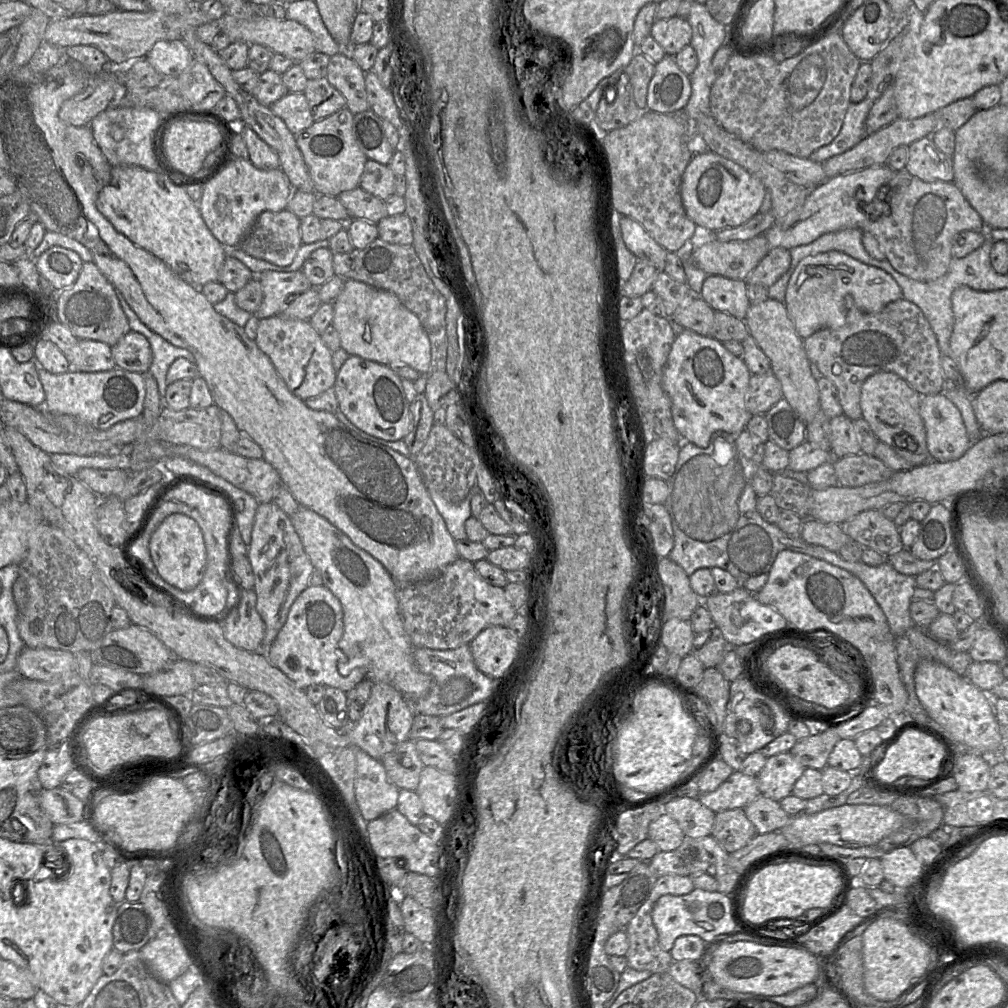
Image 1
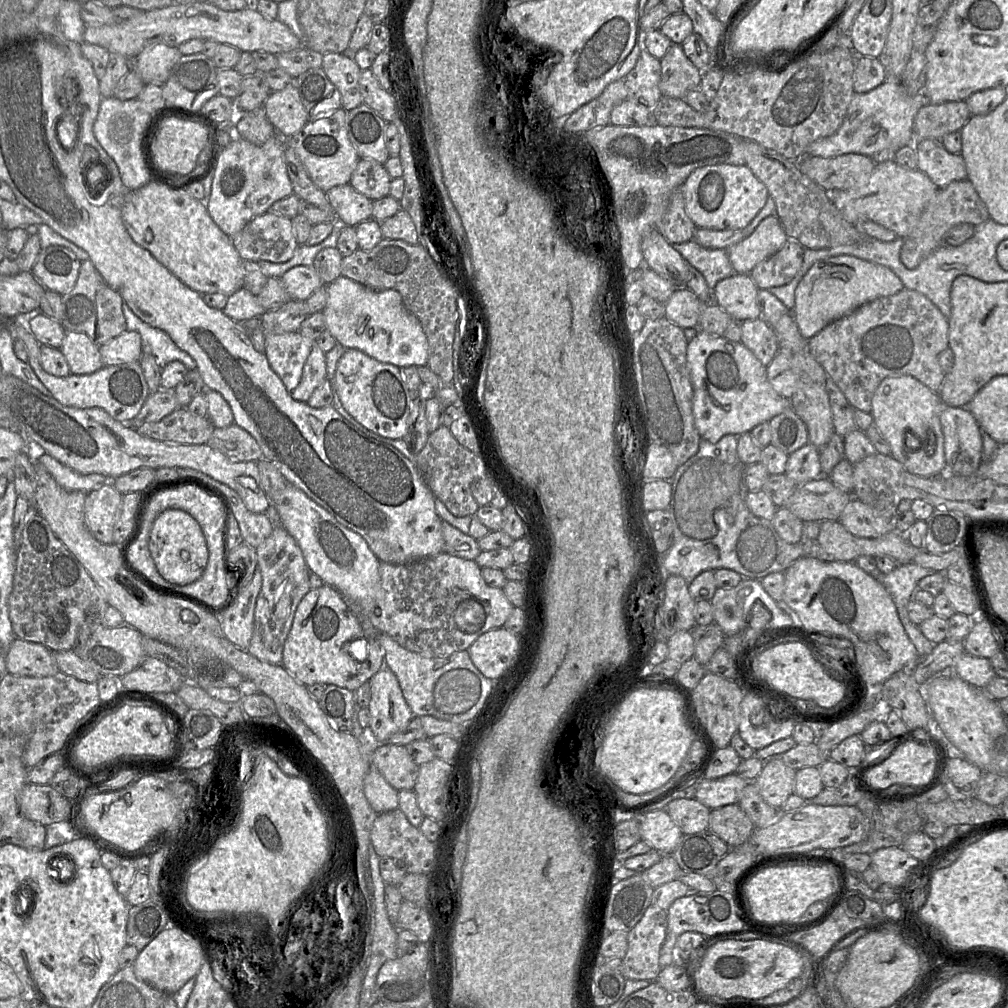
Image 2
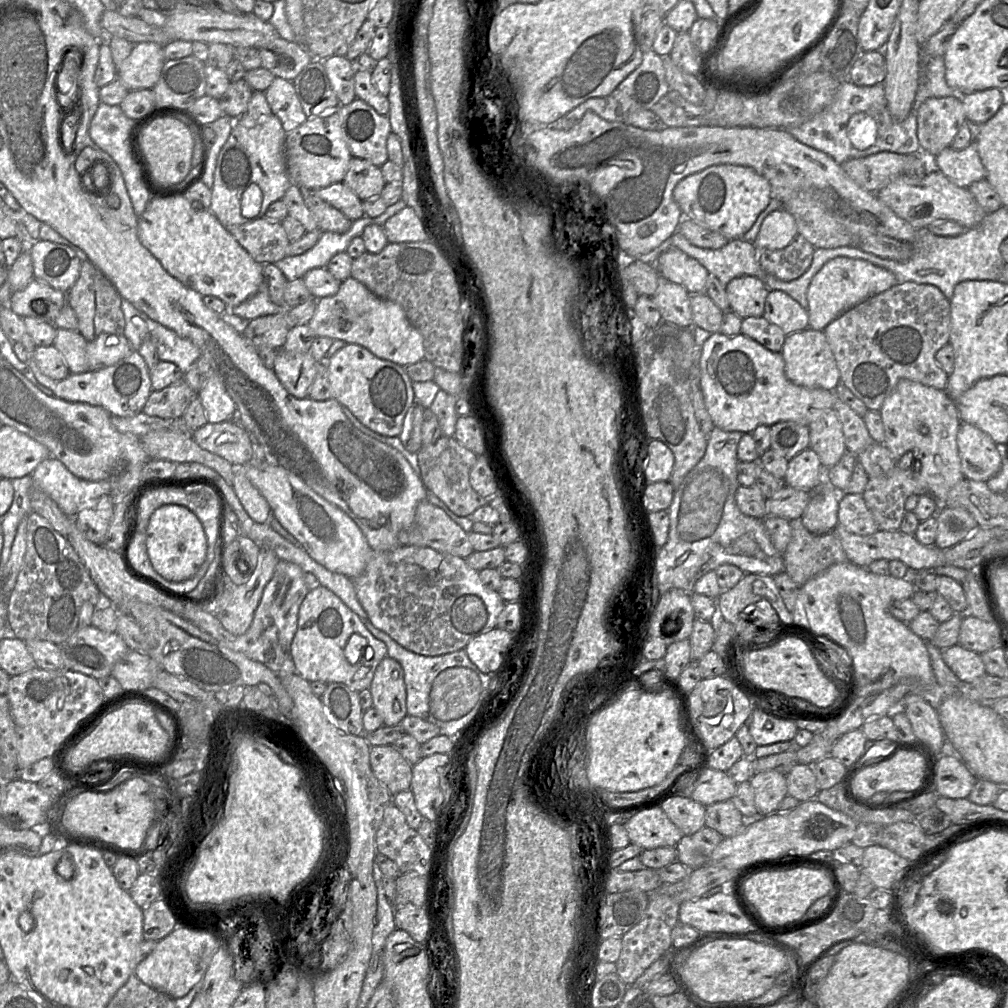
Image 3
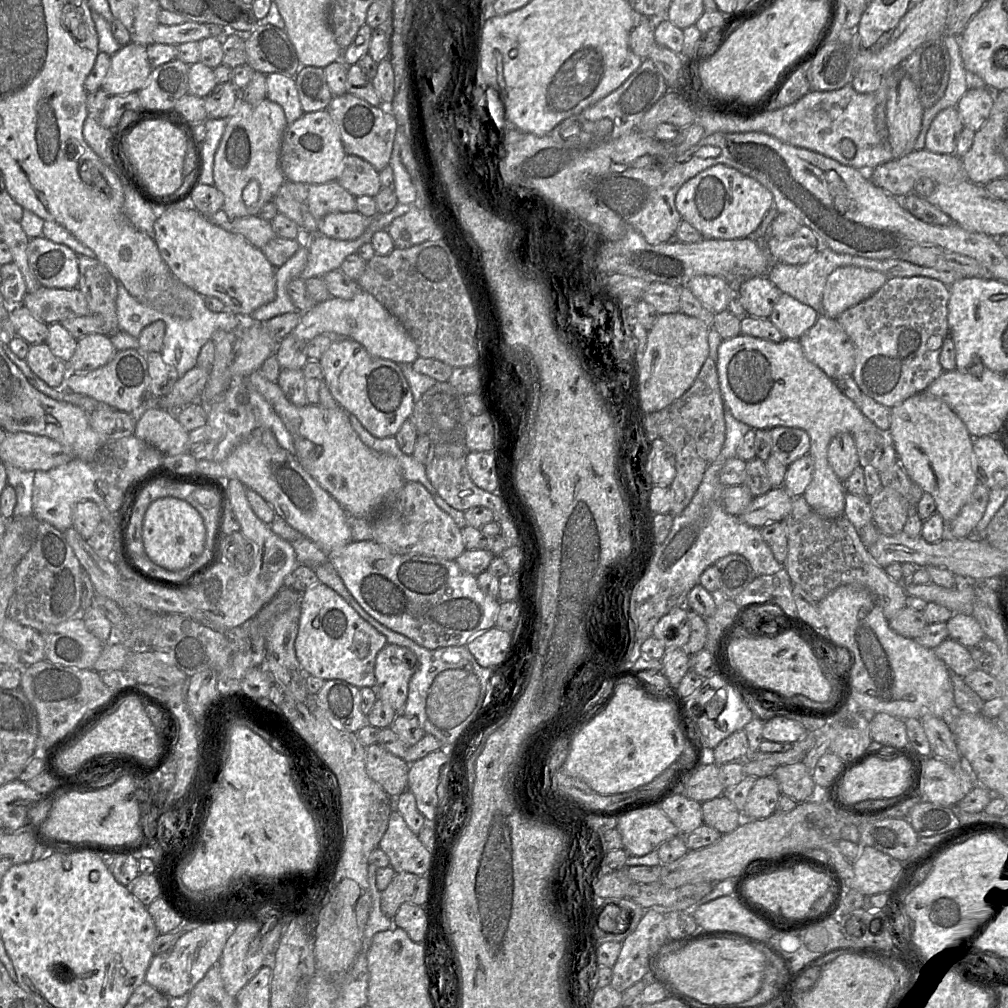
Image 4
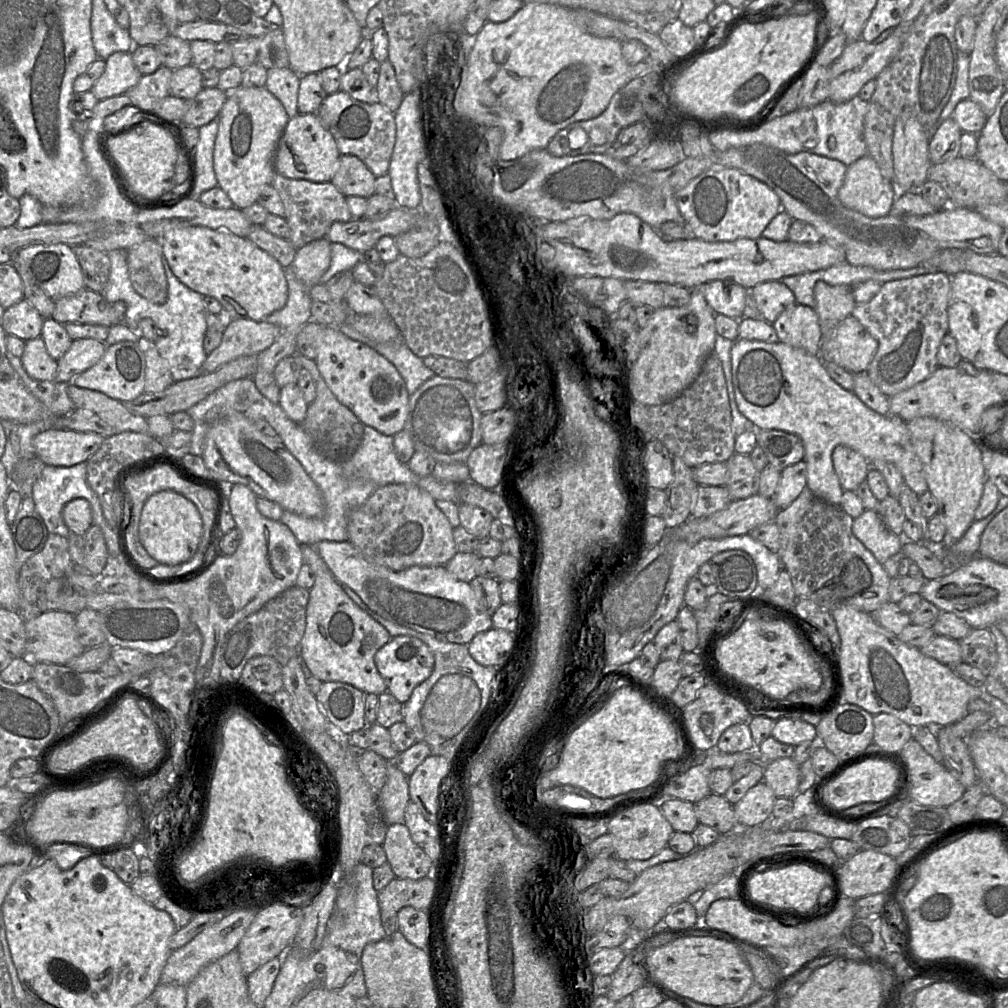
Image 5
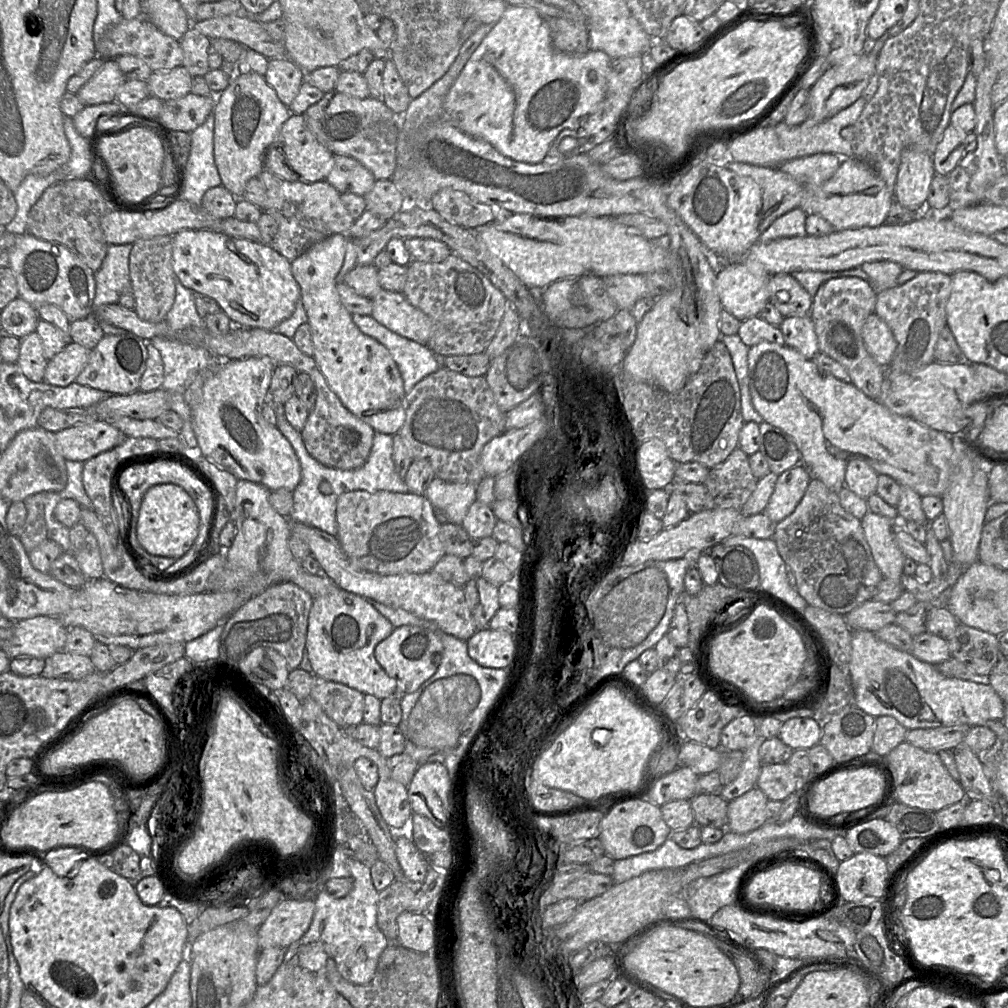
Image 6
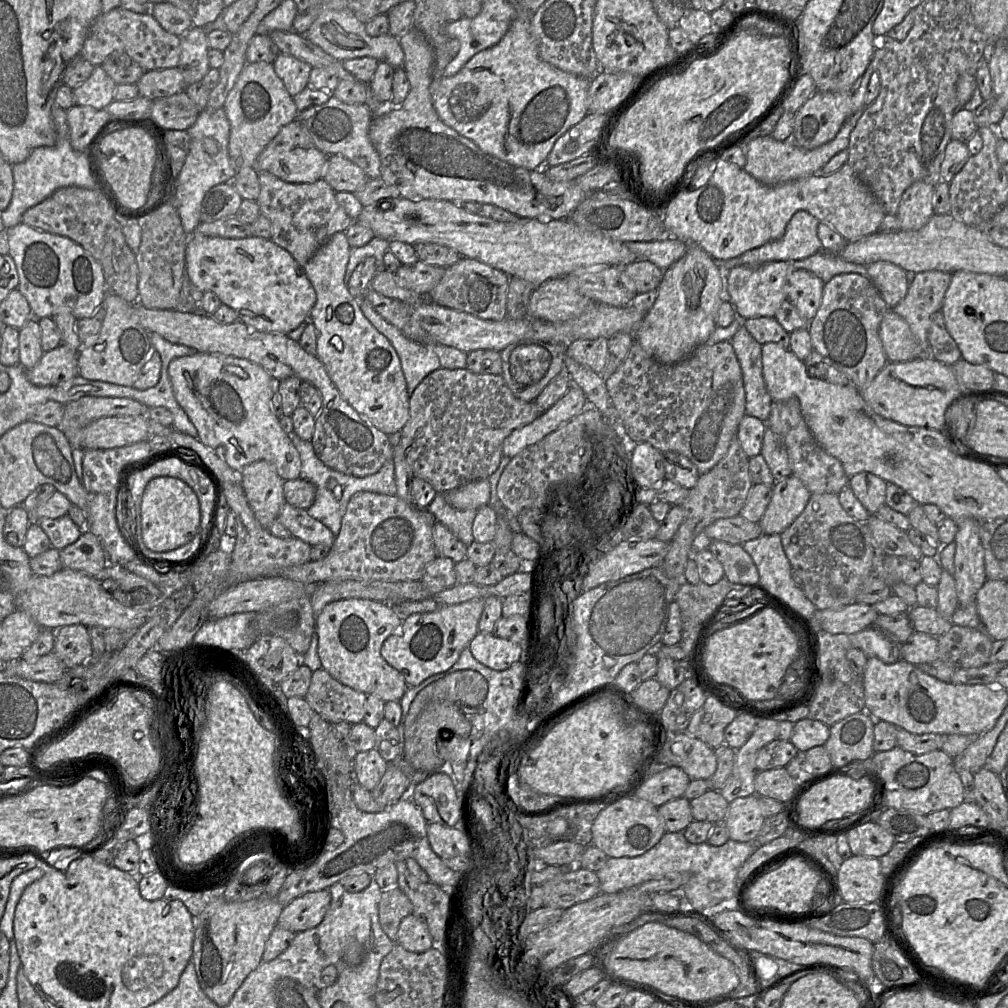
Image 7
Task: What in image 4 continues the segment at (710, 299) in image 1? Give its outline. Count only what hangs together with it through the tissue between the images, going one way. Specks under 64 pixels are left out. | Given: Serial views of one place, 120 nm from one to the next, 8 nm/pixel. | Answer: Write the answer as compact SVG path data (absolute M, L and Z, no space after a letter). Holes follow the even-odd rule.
M767 276L750 278L737 288L746 315L757 318L769 318L783 293Z

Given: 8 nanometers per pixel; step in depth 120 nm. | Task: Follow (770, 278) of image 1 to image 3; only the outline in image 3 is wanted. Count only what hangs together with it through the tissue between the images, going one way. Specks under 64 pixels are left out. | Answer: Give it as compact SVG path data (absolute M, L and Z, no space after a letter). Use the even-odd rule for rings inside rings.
M802 235L796 237L783 249L777 250L758 250L759 262L762 269L768 274L773 275L782 281L791 281L803 275L811 265L815 247L808 242Z

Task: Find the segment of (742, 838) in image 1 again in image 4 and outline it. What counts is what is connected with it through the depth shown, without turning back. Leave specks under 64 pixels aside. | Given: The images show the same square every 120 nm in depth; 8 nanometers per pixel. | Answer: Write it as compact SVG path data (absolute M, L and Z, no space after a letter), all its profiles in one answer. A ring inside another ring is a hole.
M724 794L701 803L701 811L703 823L721 834L732 832L744 820L743 813Z

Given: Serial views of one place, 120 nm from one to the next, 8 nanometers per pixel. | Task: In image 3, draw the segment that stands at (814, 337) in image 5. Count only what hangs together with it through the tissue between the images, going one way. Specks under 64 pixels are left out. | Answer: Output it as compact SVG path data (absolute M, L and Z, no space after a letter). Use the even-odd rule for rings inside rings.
M779 290L769 291L762 316L778 326L786 336L809 327L807 309L787 293Z

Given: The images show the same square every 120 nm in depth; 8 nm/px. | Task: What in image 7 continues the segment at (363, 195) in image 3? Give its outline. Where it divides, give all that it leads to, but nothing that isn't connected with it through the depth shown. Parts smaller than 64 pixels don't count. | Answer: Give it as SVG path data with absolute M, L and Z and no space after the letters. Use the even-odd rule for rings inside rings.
M342 155L328 156L322 179L335 192L350 193L362 189L369 180L366 173L358 165Z

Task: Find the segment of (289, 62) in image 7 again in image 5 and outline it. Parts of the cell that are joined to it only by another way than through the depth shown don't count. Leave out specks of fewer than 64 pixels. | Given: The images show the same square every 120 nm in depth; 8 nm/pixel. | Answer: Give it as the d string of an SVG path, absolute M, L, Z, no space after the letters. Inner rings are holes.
M290 67L267 70L265 87L282 103L289 118L299 114L299 84L300 76Z

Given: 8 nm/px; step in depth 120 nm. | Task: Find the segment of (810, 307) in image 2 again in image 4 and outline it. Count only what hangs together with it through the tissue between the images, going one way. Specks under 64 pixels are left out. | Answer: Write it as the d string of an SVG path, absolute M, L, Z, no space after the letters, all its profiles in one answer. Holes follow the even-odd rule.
M843 266L835 269L827 278L822 299L822 313L837 318L846 309L855 306L877 292L888 280L881 272L856 266Z

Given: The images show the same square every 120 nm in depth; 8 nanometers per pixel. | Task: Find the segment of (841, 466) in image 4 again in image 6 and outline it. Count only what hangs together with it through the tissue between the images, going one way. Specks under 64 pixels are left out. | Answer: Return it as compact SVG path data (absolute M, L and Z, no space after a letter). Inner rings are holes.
M851 458L846 466L845 486L863 499L876 493L878 473L863 459Z

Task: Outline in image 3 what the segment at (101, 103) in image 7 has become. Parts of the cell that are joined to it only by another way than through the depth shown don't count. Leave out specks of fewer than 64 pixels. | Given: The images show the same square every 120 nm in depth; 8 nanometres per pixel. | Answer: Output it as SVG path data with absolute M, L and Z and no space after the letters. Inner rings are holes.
M153 42L133 44L130 55L117 69L117 78L129 91L152 89L165 62L163 45Z

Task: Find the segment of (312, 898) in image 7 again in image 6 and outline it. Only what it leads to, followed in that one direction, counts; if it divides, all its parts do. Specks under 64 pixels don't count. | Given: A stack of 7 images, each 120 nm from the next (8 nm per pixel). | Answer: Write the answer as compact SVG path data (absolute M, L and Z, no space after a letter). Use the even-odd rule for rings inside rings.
M287 898L279 903L258 928L260 950L270 947L288 948L309 929L315 912L314 900Z

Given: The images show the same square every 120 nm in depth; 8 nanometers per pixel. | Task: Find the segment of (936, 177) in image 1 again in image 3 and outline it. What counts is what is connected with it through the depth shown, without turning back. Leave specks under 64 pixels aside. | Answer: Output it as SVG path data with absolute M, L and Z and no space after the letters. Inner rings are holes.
M974 141L962 150L947 147L936 156L929 158L935 169L959 187L968 188L972 183L986 177L986 170Z

